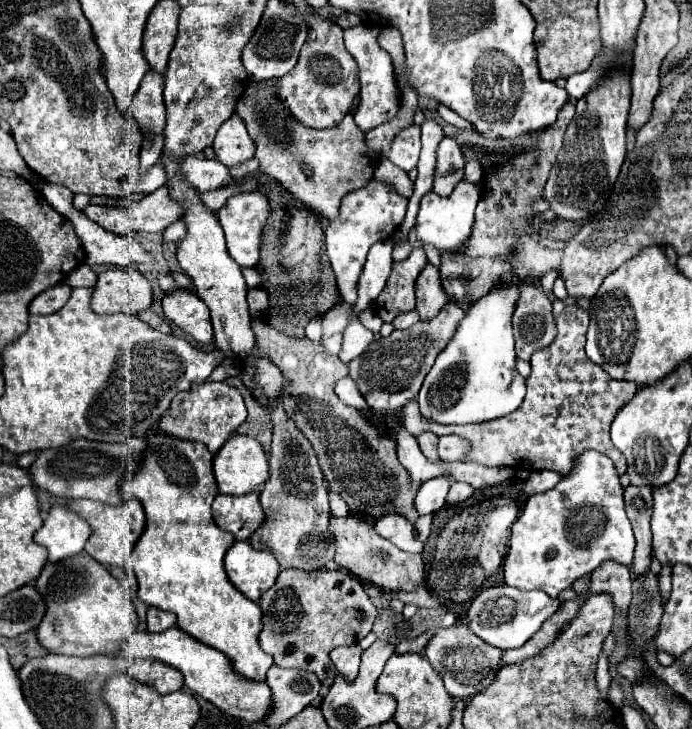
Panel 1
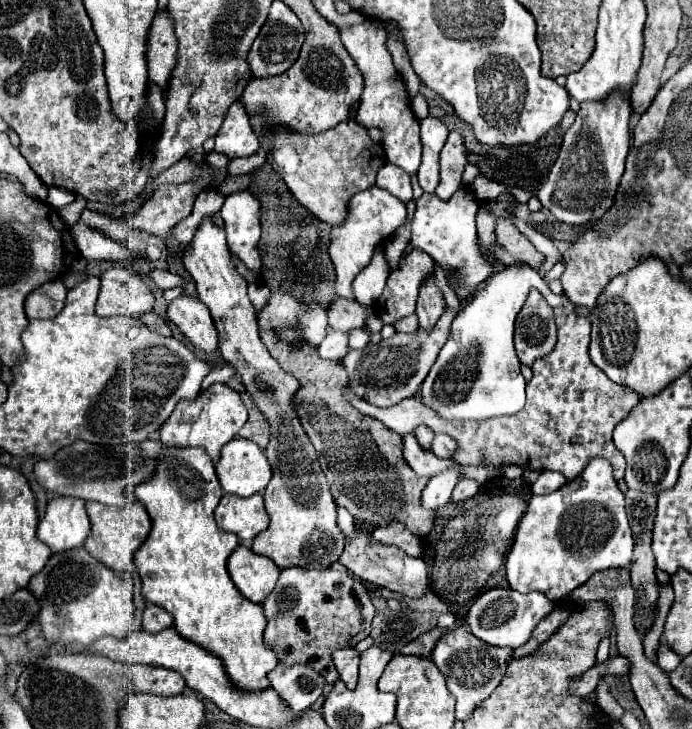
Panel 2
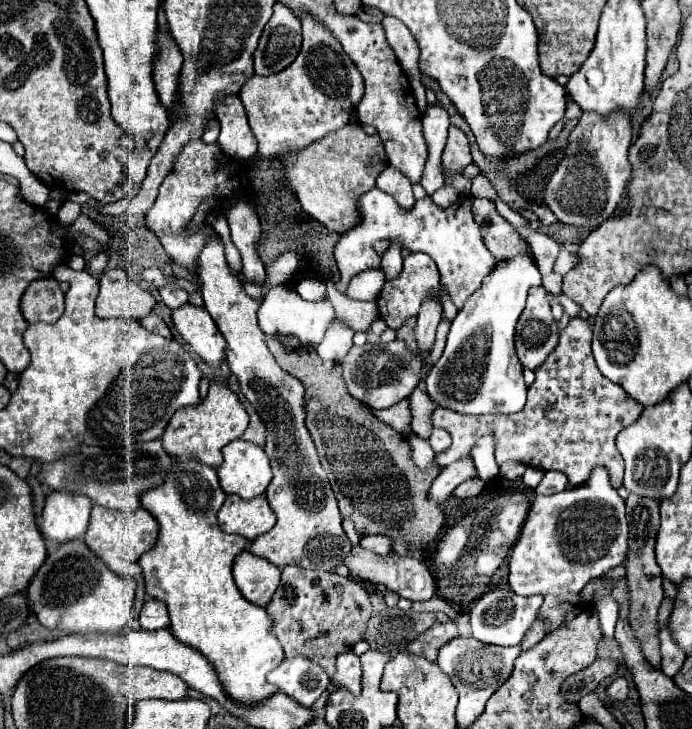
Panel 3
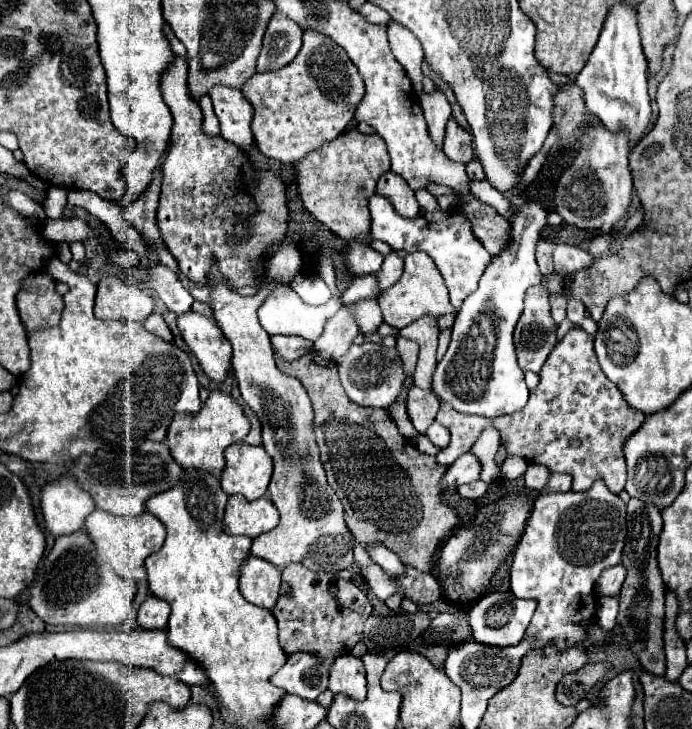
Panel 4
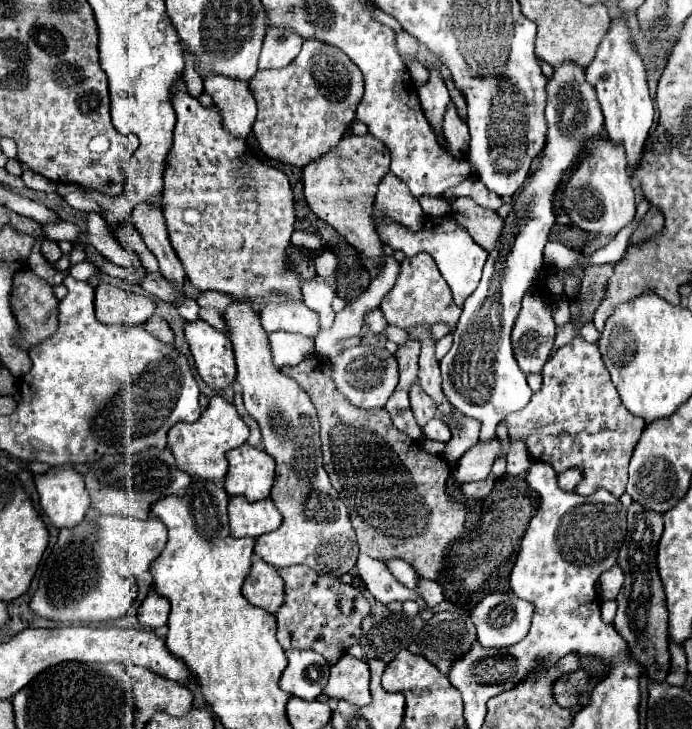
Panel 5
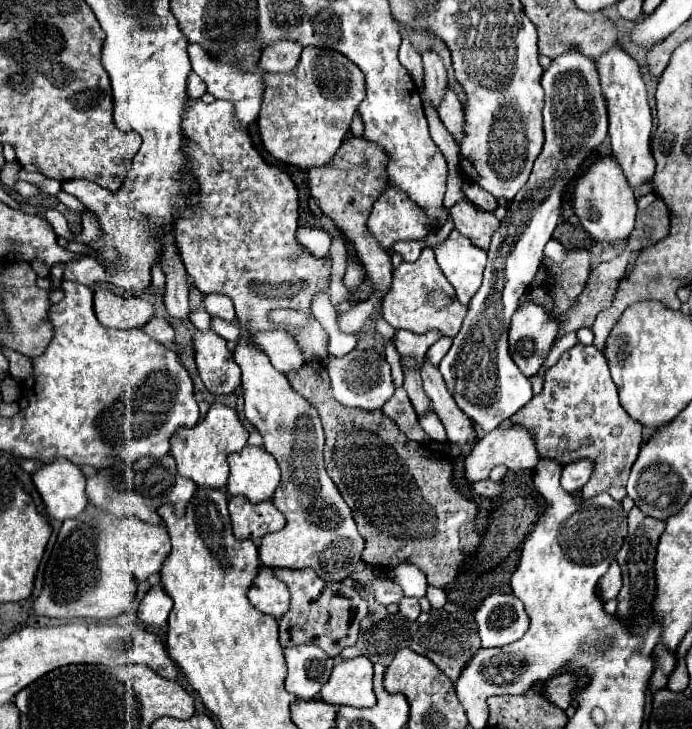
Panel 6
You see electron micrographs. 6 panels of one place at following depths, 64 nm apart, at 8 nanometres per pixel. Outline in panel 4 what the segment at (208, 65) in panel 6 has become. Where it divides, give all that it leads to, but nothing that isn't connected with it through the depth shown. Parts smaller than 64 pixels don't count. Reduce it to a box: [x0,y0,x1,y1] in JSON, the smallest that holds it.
[210,86,254,152]

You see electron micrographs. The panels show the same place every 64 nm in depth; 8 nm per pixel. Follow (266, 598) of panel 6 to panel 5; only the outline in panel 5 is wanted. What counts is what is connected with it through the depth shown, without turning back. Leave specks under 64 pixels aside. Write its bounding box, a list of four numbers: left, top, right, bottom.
[242,558,284,614]

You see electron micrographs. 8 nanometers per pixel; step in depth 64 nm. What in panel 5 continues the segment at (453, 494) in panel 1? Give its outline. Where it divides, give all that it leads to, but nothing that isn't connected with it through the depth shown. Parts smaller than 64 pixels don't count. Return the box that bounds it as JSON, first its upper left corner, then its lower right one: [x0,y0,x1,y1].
[462,478,494,498]

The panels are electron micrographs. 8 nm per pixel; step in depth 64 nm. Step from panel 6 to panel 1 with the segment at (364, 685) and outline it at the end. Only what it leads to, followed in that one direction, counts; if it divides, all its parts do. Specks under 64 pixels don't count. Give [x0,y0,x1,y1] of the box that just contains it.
[330,644,362,680]

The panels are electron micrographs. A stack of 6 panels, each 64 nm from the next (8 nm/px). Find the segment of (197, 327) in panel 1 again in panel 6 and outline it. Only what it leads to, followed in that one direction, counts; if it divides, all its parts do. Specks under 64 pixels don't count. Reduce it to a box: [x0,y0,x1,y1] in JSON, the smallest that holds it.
[192,330,240,394]

